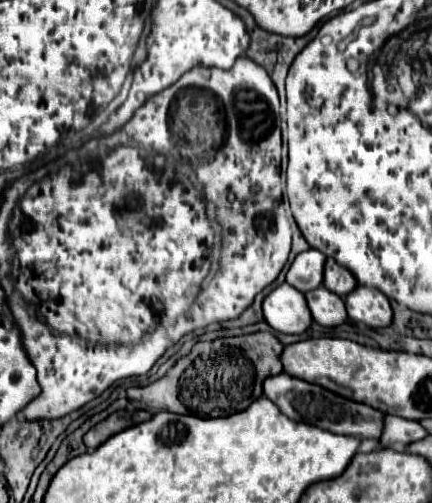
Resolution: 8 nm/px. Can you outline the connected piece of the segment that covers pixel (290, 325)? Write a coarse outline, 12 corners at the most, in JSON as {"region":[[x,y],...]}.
{"region":[[288,283],[266,295],[268,325],[300,335],[312,323],[304,293]]}

